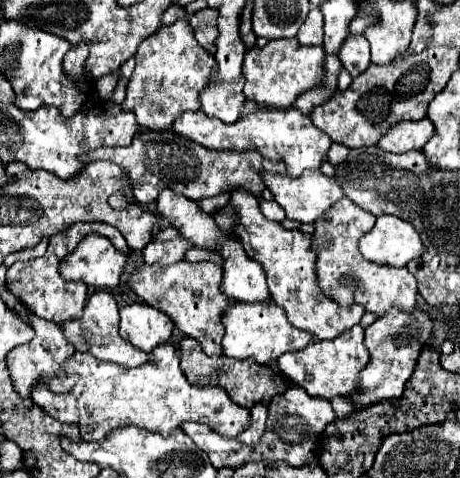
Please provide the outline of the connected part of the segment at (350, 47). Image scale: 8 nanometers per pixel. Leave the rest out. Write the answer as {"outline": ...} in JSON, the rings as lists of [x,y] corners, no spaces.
{"outline":[[[351,35],[349,39],[345,39],[345,47],[341,47],[339,59],[347,67],[351,77],[357,77],[371,63],[369,41],[365,41],[365,37],[361,35]]]}

